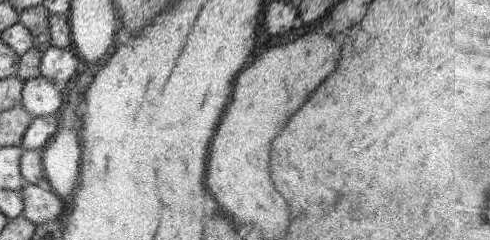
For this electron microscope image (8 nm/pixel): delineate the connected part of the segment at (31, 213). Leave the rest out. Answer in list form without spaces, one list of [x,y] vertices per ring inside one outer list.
[[[28,183],[19,194],[23,201],[22,217],[28,218],[28,221],[34,224],[57,222],[64,202],[54,192]]]

